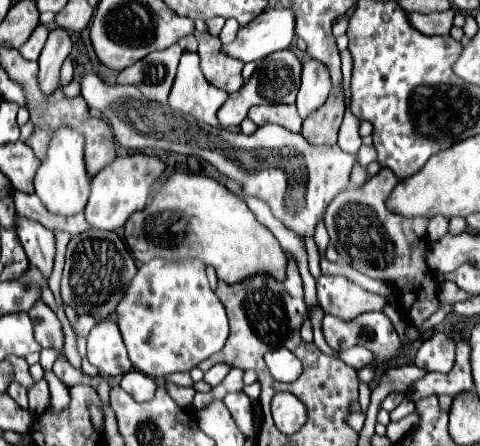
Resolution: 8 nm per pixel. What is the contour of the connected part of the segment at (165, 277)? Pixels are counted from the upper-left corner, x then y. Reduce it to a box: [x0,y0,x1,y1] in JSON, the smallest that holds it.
[117,260,229,378]

